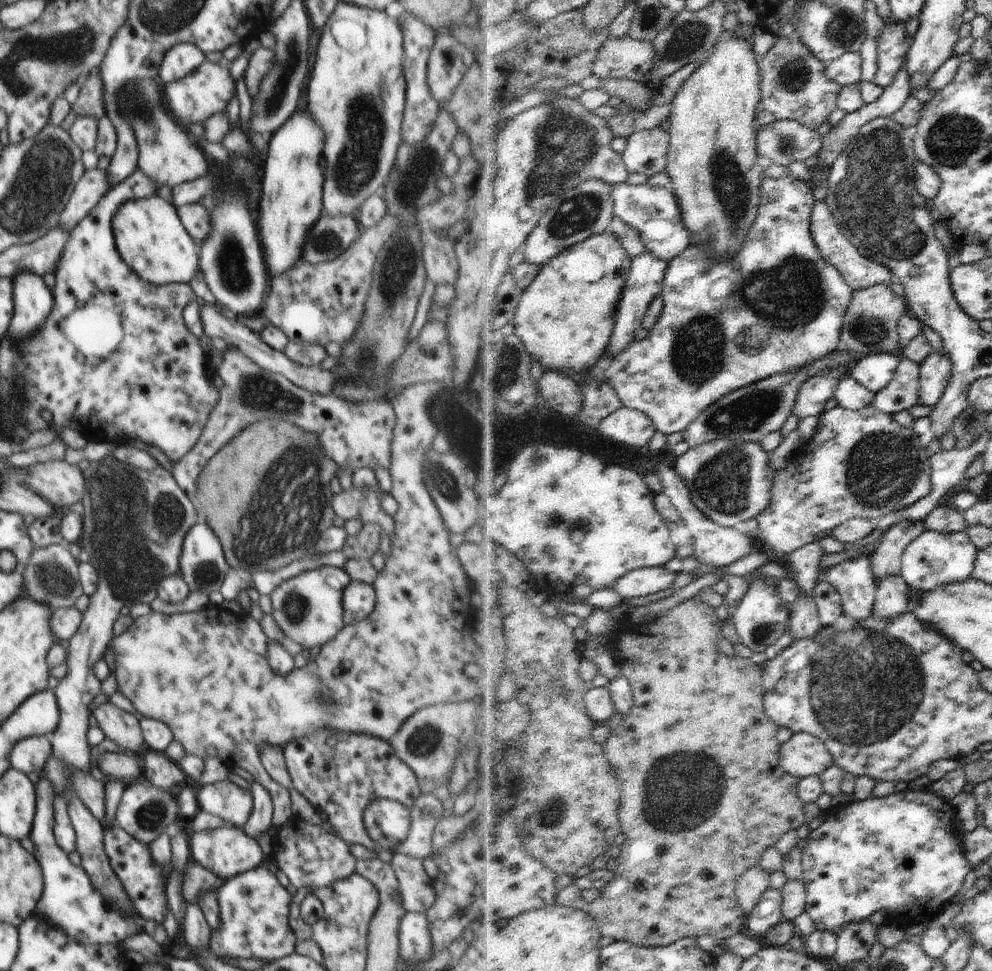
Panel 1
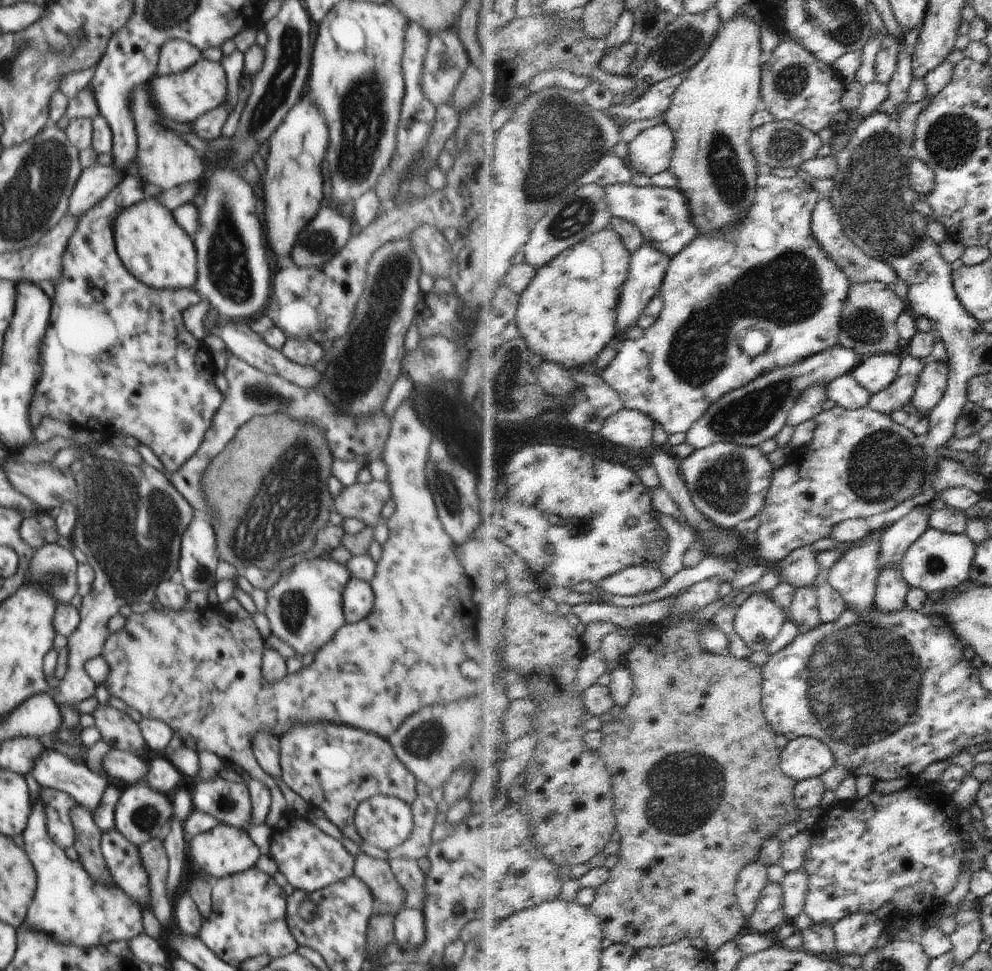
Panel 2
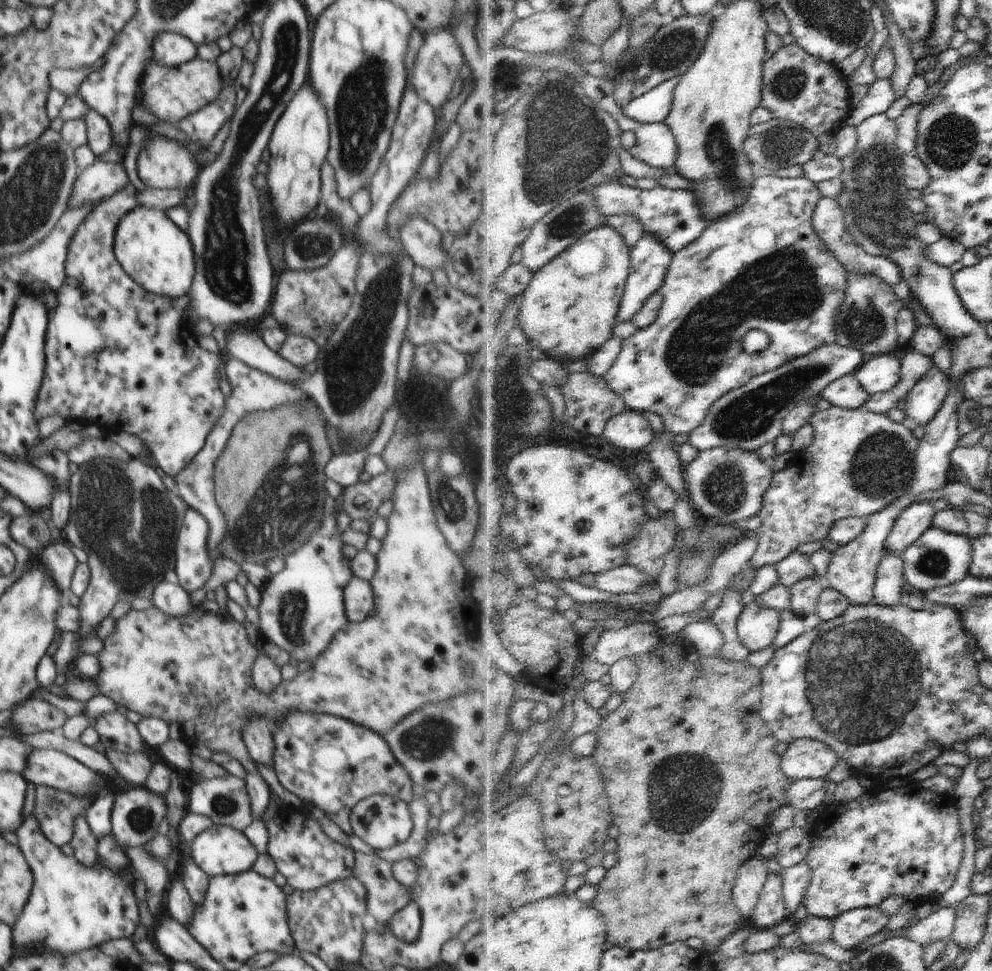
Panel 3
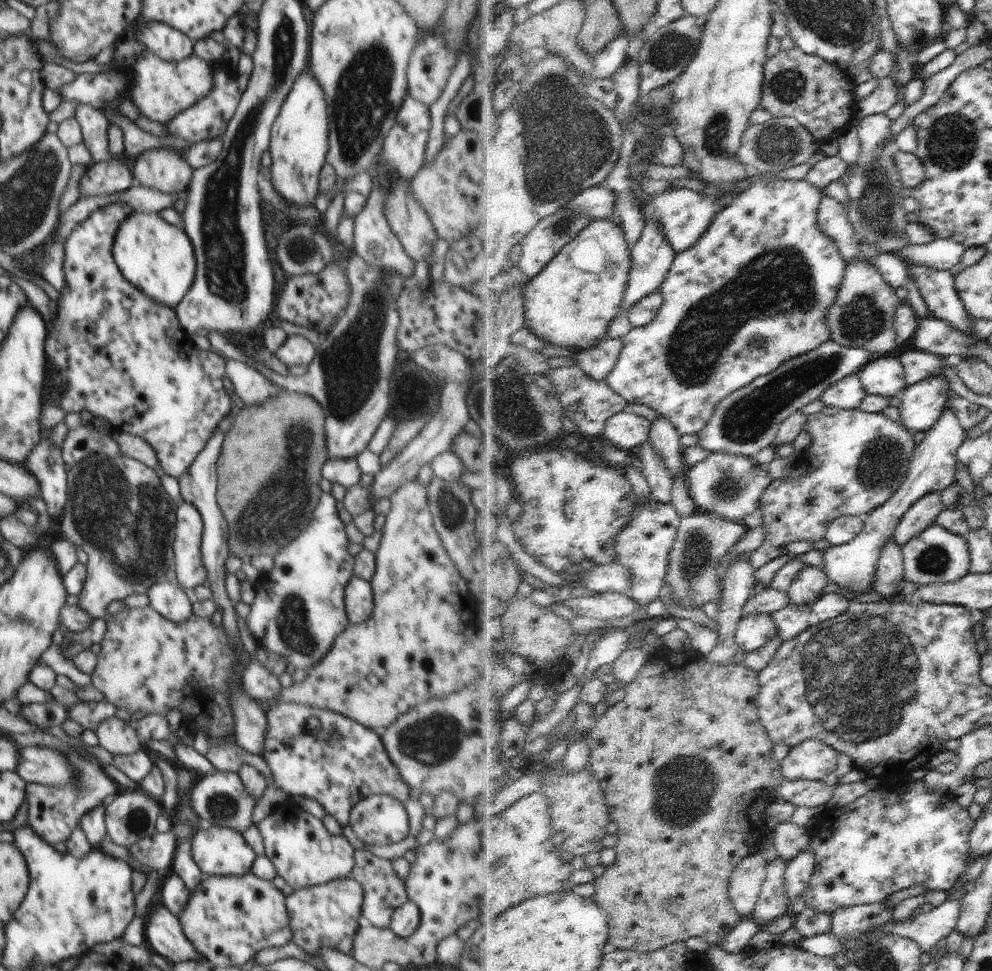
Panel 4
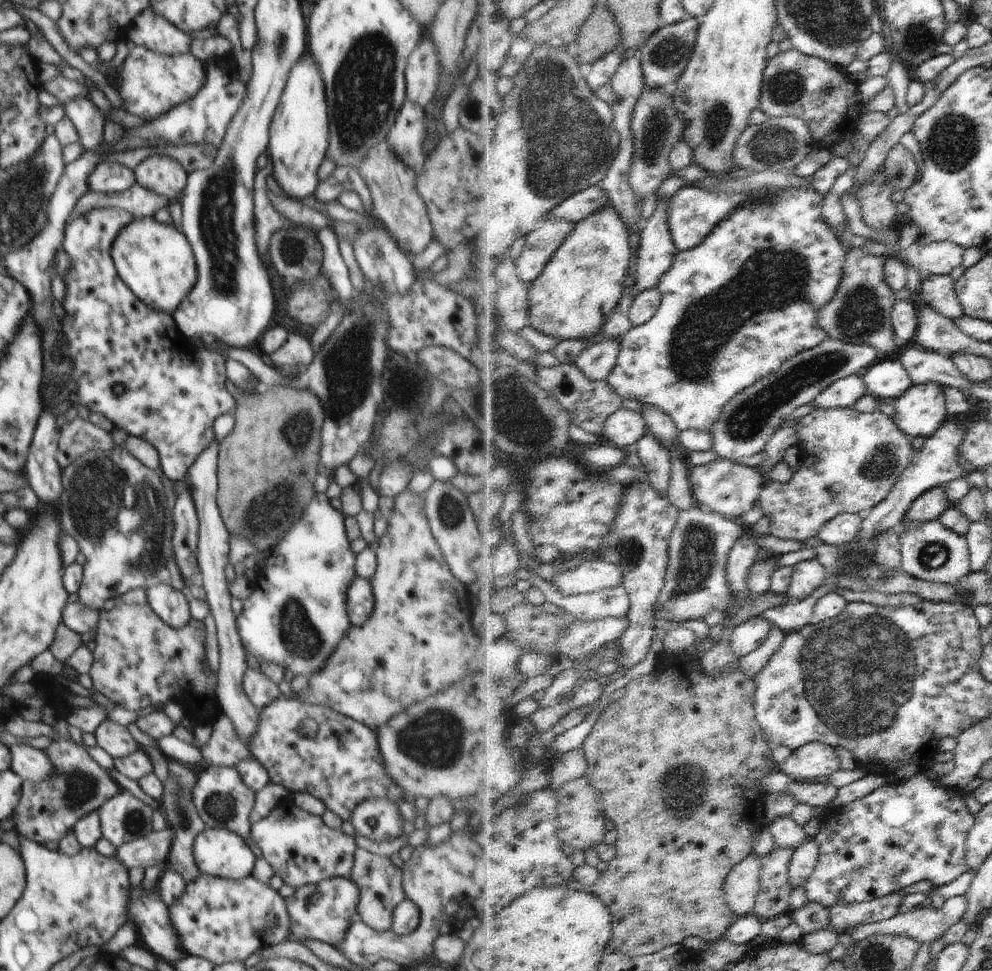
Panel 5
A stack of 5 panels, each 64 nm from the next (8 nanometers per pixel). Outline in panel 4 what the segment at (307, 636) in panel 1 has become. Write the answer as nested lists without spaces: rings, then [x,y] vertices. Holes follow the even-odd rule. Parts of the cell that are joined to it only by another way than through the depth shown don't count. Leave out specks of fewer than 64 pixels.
[[[320,492],[319,503],[314,509],[311,523],[298,535],[290,546],[286,546],[274,560],[274,570],[263,573],[256,584],[256,598],[251,606],[250,615],[245,618],[250,632],[258,646],[283,656],[291,670],[308,670],[322,660],[331,649],[337,636],[350,624],[345,607],[345,588],[354,576],[355,557],[348,552],[345,525],[336,511],[336,499],[330,493]]]

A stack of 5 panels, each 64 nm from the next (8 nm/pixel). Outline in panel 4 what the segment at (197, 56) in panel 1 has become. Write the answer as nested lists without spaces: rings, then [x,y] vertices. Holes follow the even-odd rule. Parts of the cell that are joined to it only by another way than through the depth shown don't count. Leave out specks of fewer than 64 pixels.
[[[162,23],[140,25],[137,37],[145,48],[162,60],[177,63],[193,54],[195,42],[182,32]]]

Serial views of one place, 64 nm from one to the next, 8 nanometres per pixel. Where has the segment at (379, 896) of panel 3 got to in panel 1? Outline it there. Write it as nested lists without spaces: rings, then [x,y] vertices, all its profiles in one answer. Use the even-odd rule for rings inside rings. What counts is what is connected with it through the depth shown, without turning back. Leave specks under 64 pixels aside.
[[[378,858],[370,860],[355,859],[355,872],[367,878],[382,893],[398,893],[399,882],[392,865]]]

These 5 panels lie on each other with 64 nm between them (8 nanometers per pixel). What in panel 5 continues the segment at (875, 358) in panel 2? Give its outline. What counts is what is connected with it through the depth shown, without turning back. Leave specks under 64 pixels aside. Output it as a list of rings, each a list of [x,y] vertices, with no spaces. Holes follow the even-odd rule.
[[[882,358],[863,375],[869,393],[880,398],[902,398],[915,385],[902,360]]]

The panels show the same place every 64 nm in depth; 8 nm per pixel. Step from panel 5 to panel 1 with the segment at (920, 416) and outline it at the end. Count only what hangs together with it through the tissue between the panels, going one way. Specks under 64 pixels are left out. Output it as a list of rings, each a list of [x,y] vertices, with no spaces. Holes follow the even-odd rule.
[[[943,351],[931,352],[921,368],[921,404],[934,407],[954,376],[953,360]]]

